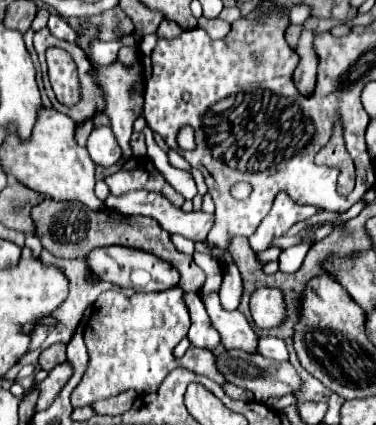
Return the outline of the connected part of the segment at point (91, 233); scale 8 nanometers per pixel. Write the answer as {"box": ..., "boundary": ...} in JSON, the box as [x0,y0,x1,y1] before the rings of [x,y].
{"box":[30,197,206,293],"boundary":[[[48,197],[40,205],[32,207],[30,217],[34,221],[34,229],[36,229],[34,233],[40,239],[42,247],[56,257],[84,259],[96,247],[124,245],[124,247],[132,247],[132,249],[152,253],[160,259],[168,259],[180,271],[180,285],[182,285],[184,291],[196,293],[202,287],[202,283],[206,281],[204,271],[194,263],[194,259],[190,255],[180,253],[172,245],[170,235],[154,219],[122,217],[122,215],[116,215],[116,211],[108,211],[108,209],[92,211],[90,207],[86,207],[78,201],[54,201],[54,199],[48,199]]]}

